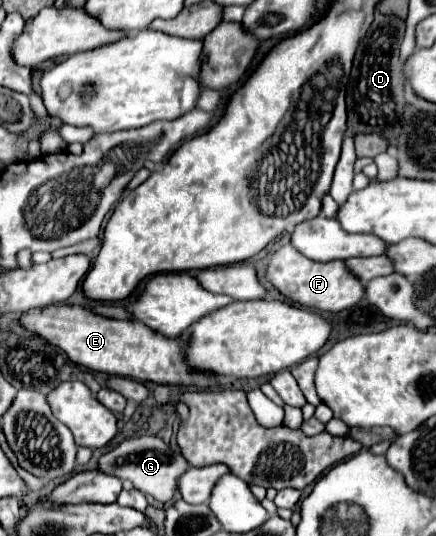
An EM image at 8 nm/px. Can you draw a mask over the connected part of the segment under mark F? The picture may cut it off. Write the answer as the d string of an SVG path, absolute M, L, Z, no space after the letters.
M281 246L271 256L267 278L289 300L299 302L301 306L307 306L307 308L323 310L323 312L347 310L347 306L355 306L355 302L363 298L363 284L351 274L351 270L347 270L347 264L343 260L325 262L325 264L315 262L299 254L293 246Z

